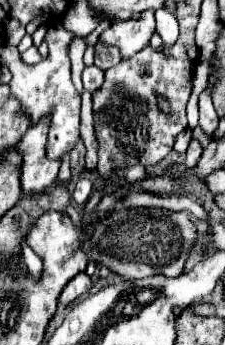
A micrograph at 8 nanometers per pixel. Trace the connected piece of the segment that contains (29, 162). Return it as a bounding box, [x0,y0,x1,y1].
[17,117,59,195]

